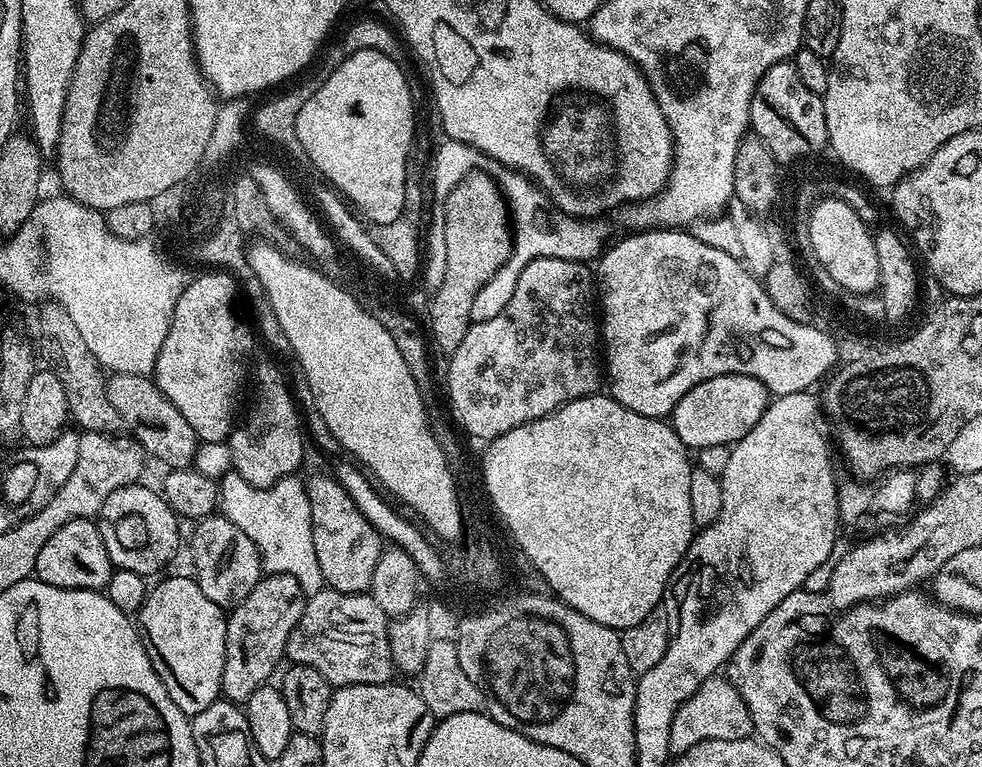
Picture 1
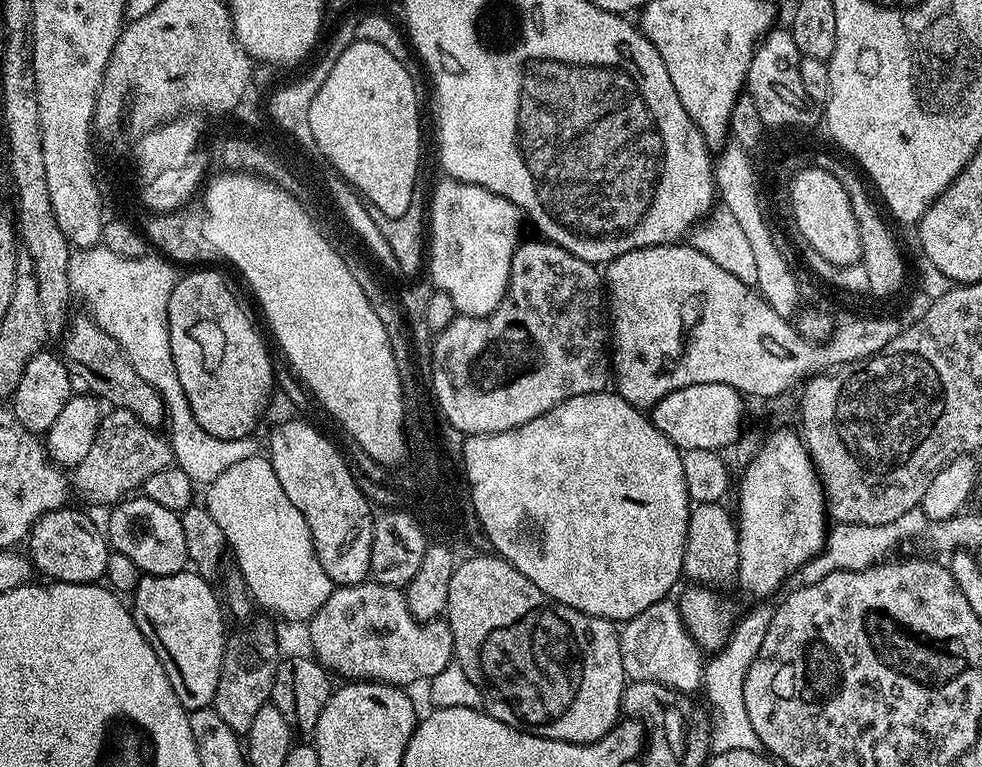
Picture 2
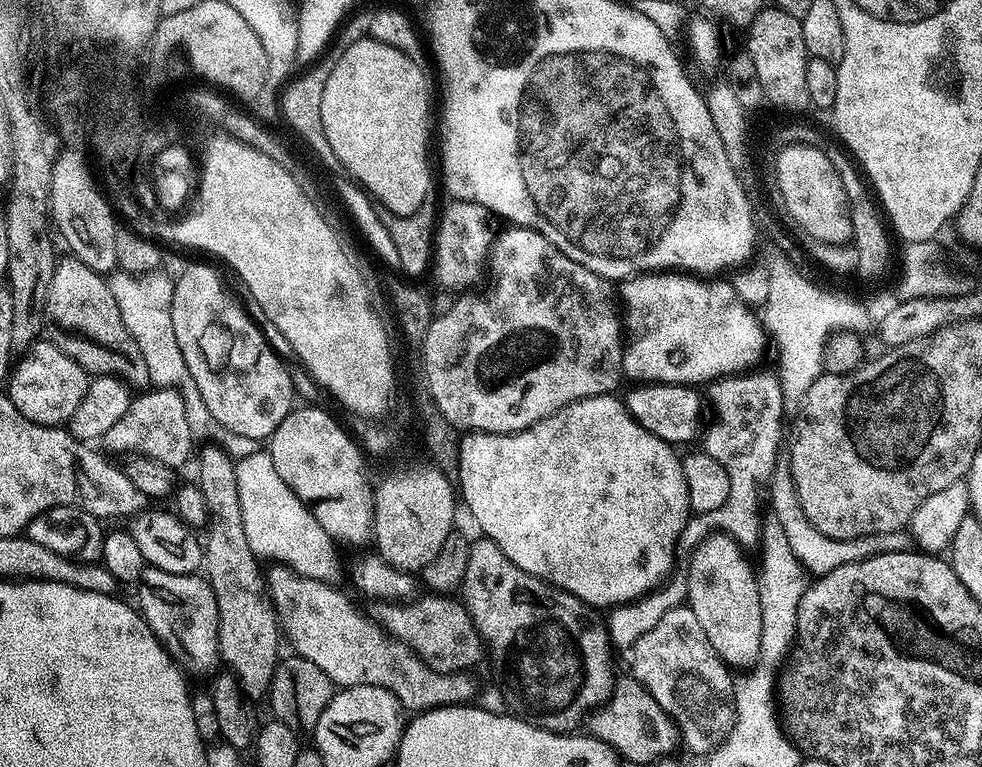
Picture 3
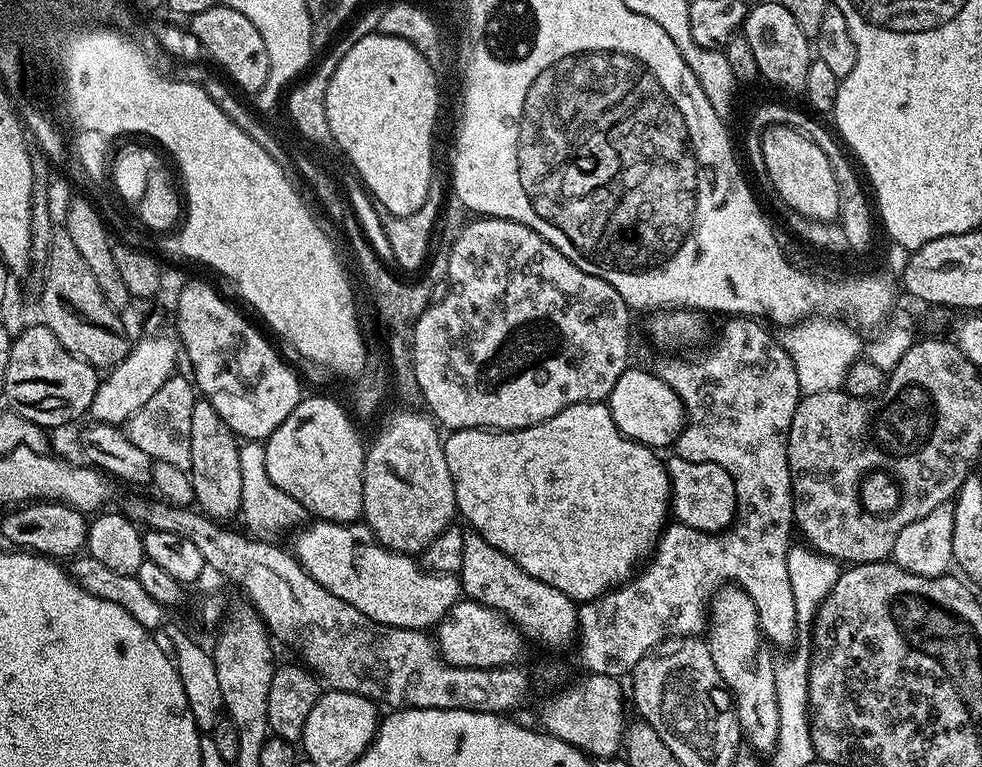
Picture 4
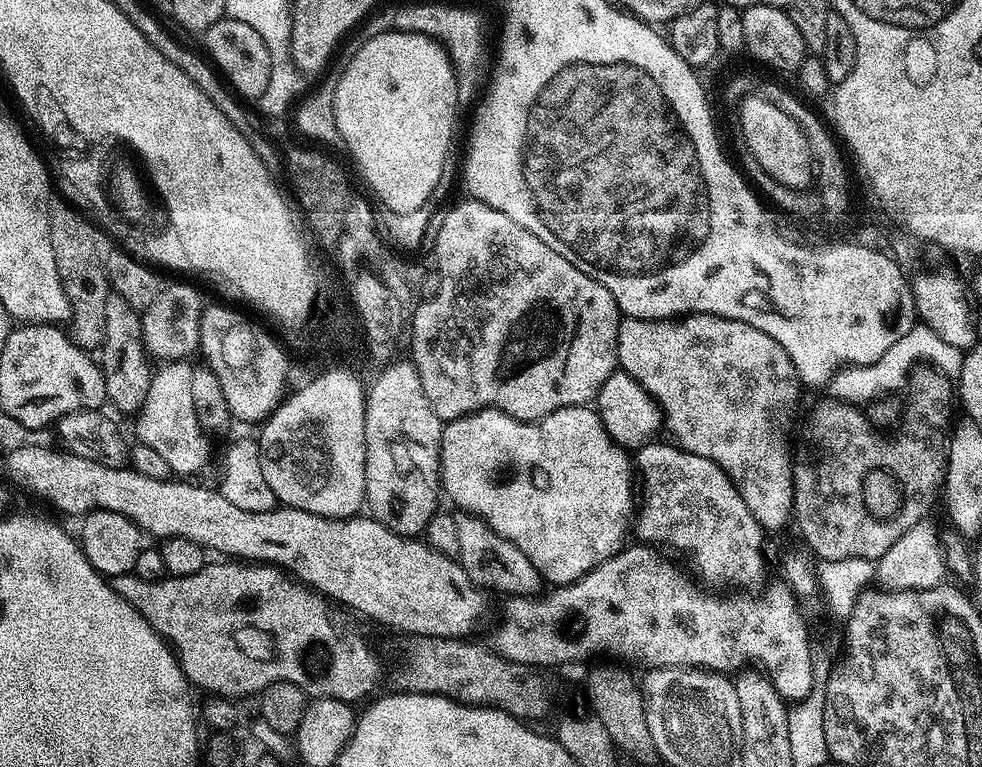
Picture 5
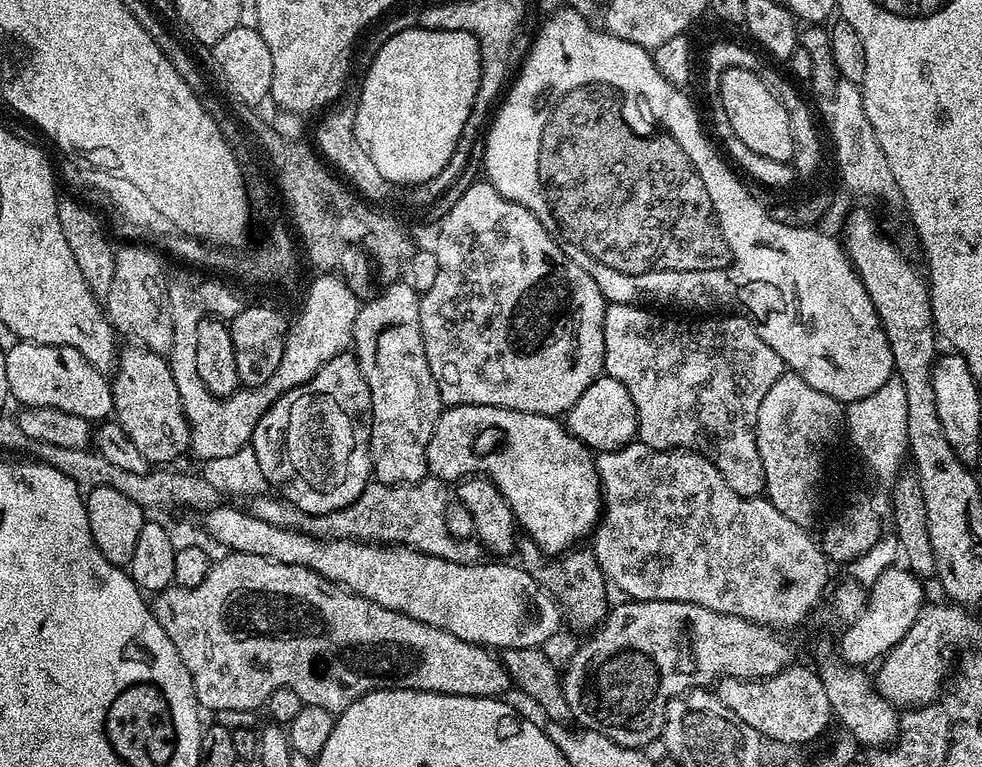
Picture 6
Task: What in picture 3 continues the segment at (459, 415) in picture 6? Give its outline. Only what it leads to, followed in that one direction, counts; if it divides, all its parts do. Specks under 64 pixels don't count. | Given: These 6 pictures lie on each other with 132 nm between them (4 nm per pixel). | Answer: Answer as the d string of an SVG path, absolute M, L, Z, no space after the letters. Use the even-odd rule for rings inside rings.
M615 395L591 396L582 398L562 410L558 410L550 418L538 422L521 432L468 432L459 437L460 479L458 492L462 497L462 504L468 507L470 515L476 519L483 535L496 543L498 550L514 566L526 570L526 574L544 580L554 588L569 592L576 596L583 604L593 609L611 609L613 606L629 604L640 596L653 591L673 571L672 554L678 550L678 541L682 530L688 525L690 509L688 507L688 491L684 478L684 466L681 457L676 457L677 449L662 438L650 434L643 428L625 408L623 399Z

